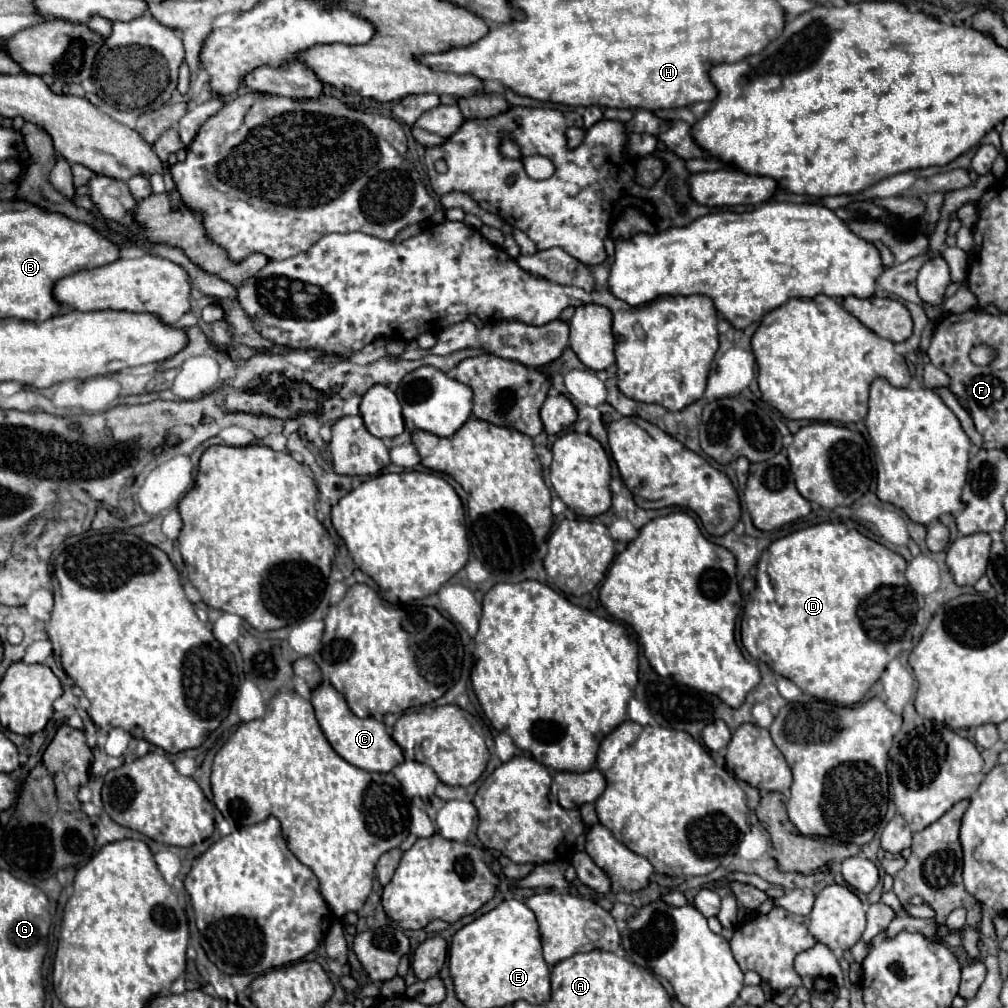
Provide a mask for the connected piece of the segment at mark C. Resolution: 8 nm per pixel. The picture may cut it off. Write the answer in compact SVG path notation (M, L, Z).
M323 682L319 688L313 690L311 702L315 706L315 714L317 714L319 726L323 728L329 744L349 764L353 764L353 766L357 766L361 770L367 770L367 772L387 774L387 772L391 772L395 766L399 766L405 760L403 750L387 734L385 724L379 722L379 720L375 720L375 718L357 718L349 710L345 698L329 682Z

